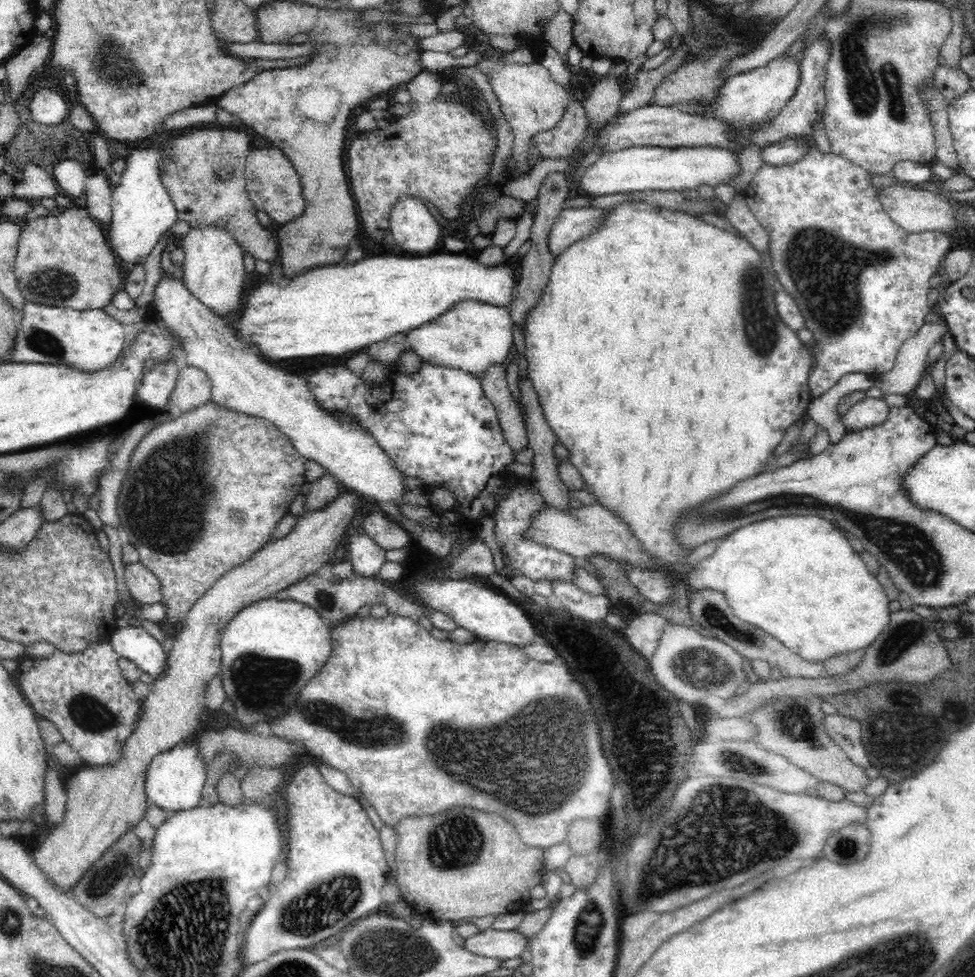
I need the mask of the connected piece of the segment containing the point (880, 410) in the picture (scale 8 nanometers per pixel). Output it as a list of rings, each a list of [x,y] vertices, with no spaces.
[[[865,396],[858,404],[854,404],[843,416],[846,434],[867,430],[885,424],[888,420],[888,405],[883,398],[873,399]]]

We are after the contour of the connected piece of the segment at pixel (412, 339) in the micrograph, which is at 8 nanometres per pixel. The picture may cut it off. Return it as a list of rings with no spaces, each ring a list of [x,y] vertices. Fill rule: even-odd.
[[[461,300],[450,311],[446,311],[432,323],[413,328],[407,334],[411,350],[422,362],[436,367],[456,368],[482,378],[489,367],[508,366],[513,354],[512,317],[508,307],[494,307],[476,300]]]

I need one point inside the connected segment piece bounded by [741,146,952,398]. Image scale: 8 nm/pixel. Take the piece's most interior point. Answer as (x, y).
(860, 281)

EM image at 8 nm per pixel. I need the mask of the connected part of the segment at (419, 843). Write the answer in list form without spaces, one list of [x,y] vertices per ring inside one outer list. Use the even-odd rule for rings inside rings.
[[[454,808],[444,814],[407,817],[394,828],[398,836],[396,846],[396,884],[401,898],[418,912],[421,920],[454,921],[468,918],[502,916],[522,909],[531,899],[530,890],[542,882],[544,849],[528,847],[521,842],[511,822],[496,814],[484,814],[472,808]]]

